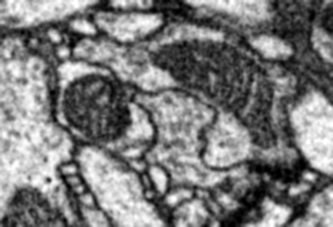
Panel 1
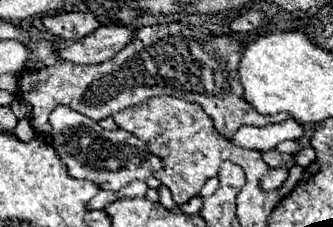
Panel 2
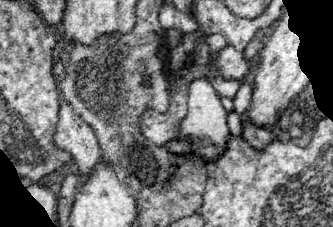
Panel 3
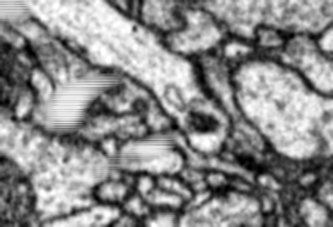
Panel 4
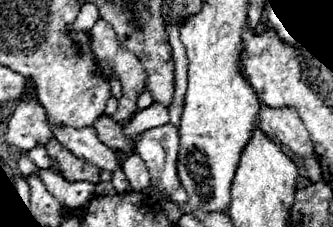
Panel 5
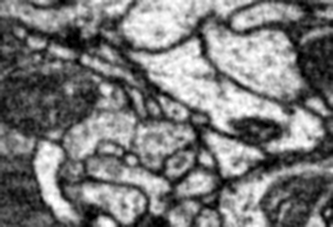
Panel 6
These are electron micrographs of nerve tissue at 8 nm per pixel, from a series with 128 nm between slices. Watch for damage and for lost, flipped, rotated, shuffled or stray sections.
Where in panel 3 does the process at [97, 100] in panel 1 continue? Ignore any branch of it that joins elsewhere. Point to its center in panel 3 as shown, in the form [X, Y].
[206, 124]

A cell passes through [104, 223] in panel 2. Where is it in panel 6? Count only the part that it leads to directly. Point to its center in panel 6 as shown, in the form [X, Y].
[182, 163]

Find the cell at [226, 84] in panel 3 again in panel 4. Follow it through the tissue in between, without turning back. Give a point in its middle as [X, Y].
[170, 184]

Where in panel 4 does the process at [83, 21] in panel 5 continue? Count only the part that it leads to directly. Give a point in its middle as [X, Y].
[24, 106]

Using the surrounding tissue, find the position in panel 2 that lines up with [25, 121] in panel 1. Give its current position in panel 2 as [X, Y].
[15, 183]

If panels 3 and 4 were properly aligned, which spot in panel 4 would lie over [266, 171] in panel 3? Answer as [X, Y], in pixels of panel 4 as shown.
[53, 190]

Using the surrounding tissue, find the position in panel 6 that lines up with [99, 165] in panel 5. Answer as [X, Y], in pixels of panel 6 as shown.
[179, 201]

